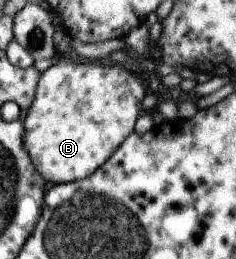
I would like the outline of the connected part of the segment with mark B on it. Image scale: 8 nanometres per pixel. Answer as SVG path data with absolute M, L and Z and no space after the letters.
M60 57L58 63L49 66L39 75L33 100L21 119L24 126L23 148L33 168L49 185L65 184L88 177L133 132L135 121L144 110L144 96L144 86L128 66L104 67Z

